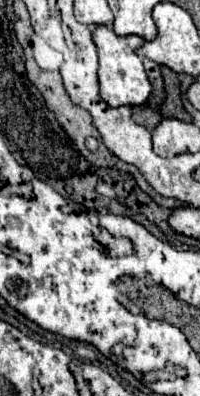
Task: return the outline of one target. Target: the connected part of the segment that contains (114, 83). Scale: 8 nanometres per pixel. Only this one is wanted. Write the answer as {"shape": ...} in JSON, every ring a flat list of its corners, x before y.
{"shape":[[98,25,94,29,92,37,94,37,94,43,98,47,98,55,100,55,98,77,100,77,102,99,106,99,106,103,110,103,110,107,120,107,120,105,140,107,140,105,144,105,152,93,152,83,148,81,142,59,136,55,136,49,144,43,144,39,138,35,120,37,106,25]]}

